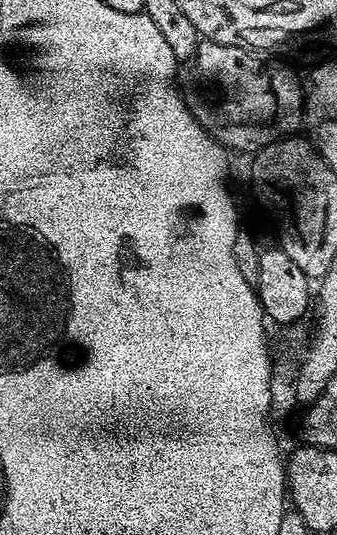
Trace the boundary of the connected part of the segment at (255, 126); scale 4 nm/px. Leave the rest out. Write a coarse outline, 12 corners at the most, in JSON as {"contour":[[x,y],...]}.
{"contour":[[204,39],[184,104],[232,153],[302,123],[306,91],[284,67]]}

